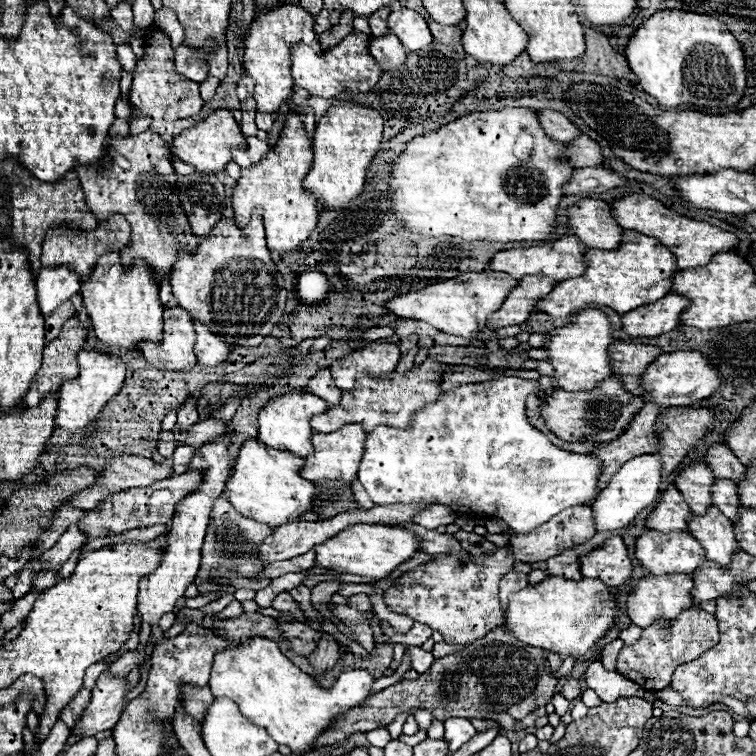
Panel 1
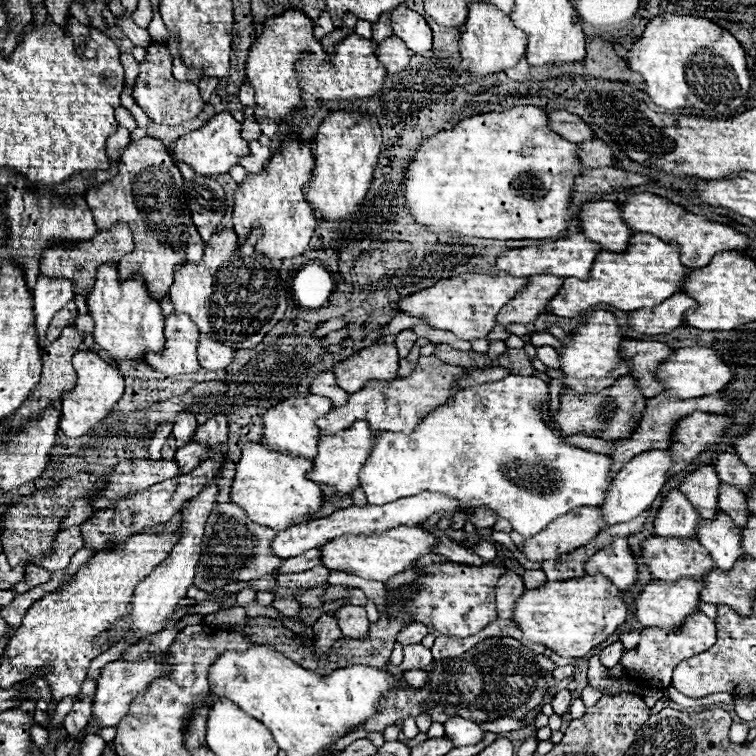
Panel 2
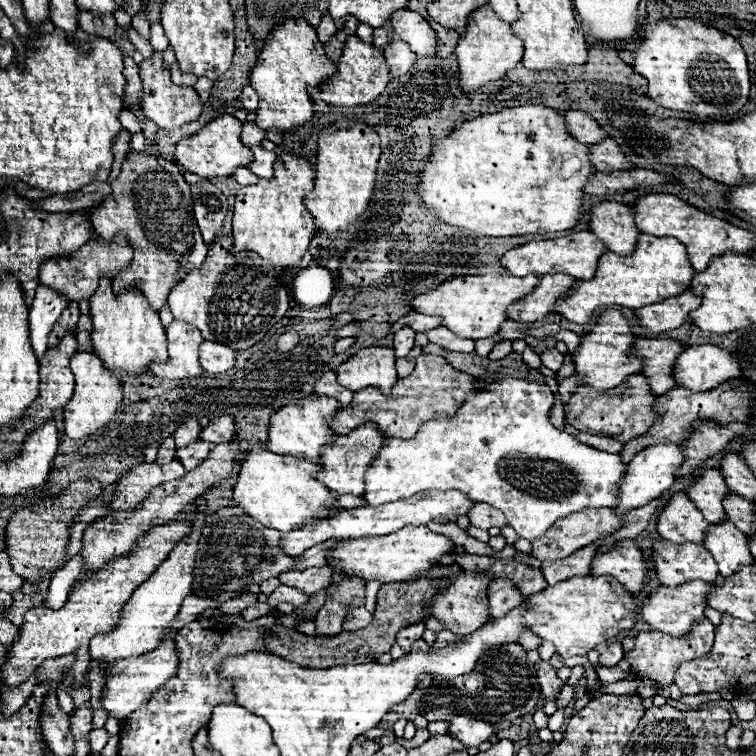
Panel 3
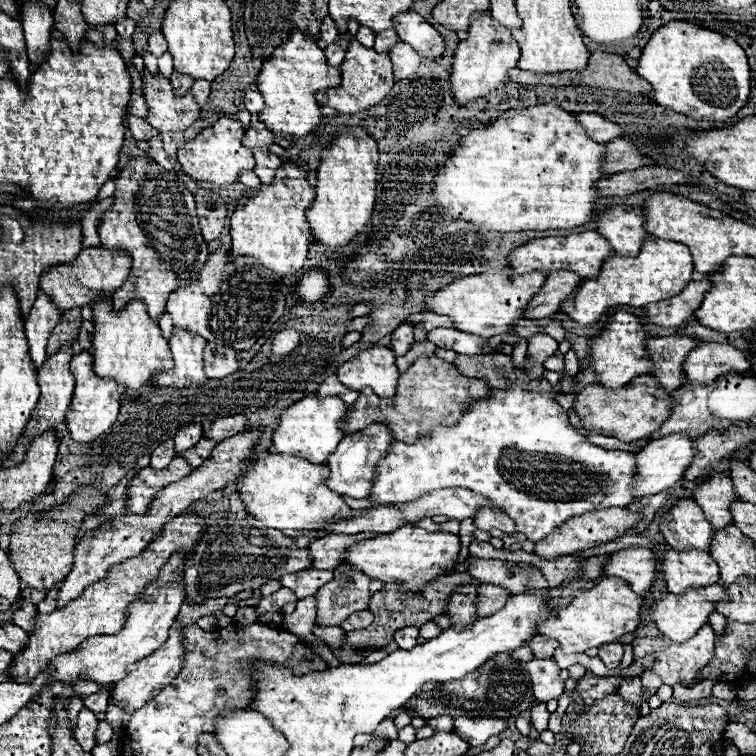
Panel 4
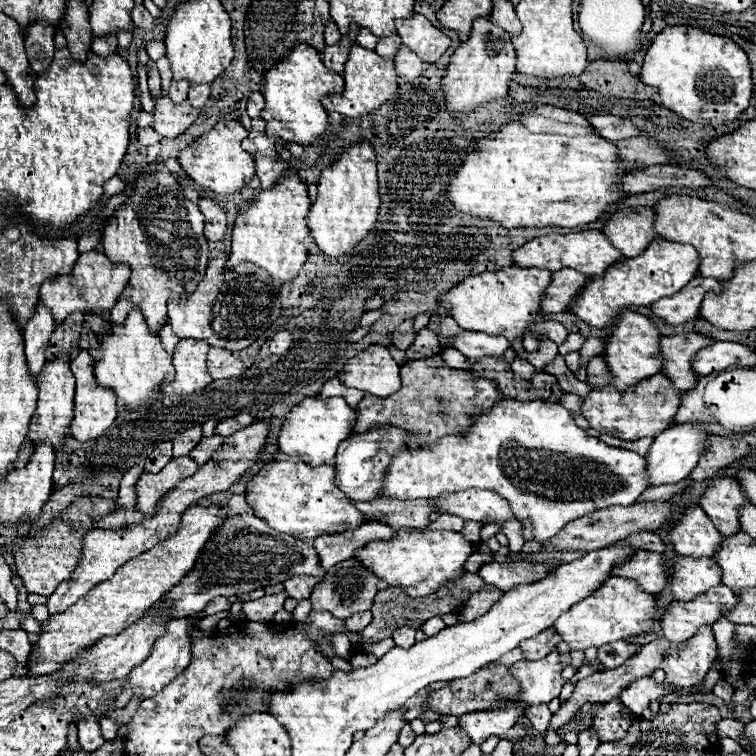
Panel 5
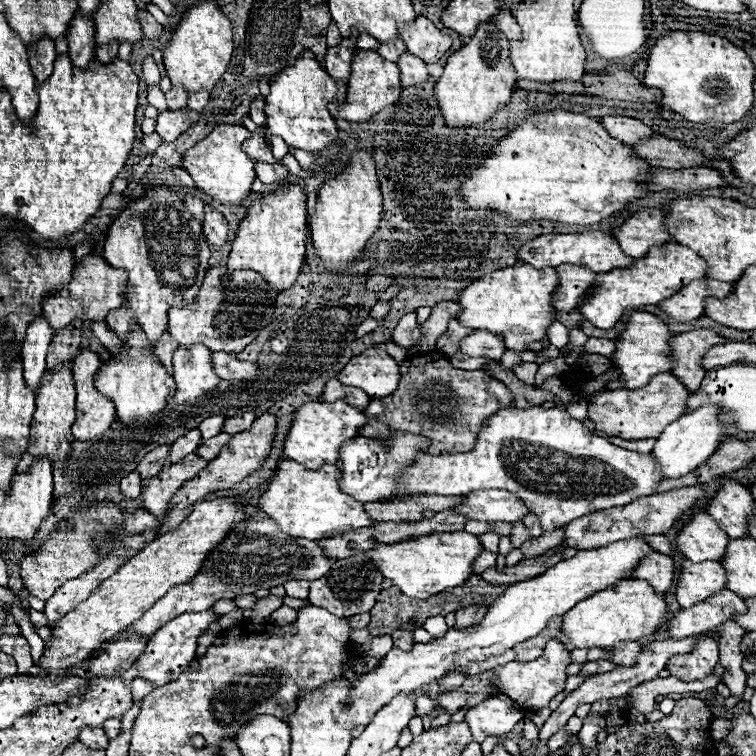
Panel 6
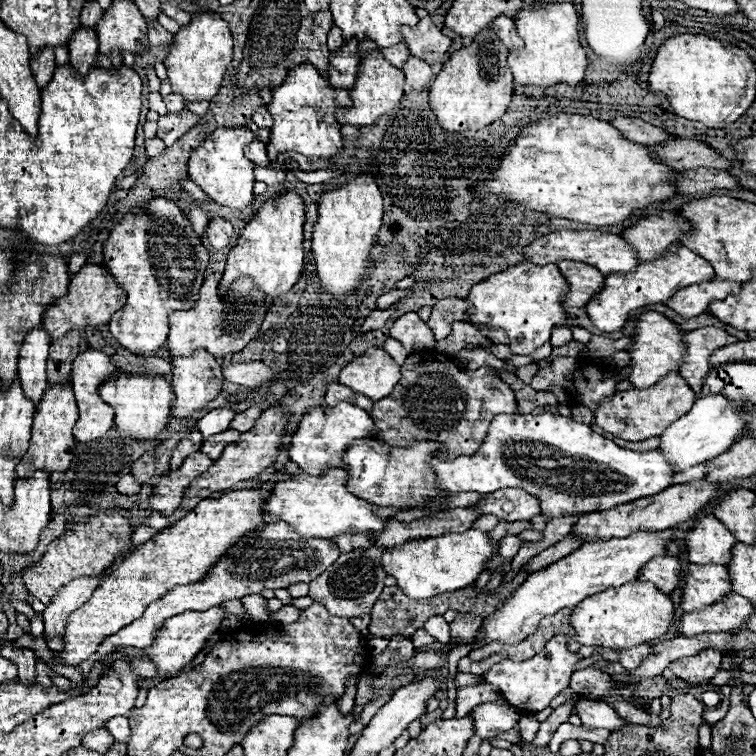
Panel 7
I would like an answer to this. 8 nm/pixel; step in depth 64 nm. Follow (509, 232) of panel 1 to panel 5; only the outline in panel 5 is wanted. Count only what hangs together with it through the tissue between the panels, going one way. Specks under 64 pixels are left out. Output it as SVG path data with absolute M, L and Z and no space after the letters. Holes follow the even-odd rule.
M542 106L504 124L500 132L488 134L476 144L476 148L470 148L460 166L460 174L450 178L448 198L456 210L482 218L490 216L490 220L496 220L504 228L574 228L596 222L610 204L630 196L620 188L622 178L630 172L620 168L620 162L616 144L602 138L584 116L554 106Z

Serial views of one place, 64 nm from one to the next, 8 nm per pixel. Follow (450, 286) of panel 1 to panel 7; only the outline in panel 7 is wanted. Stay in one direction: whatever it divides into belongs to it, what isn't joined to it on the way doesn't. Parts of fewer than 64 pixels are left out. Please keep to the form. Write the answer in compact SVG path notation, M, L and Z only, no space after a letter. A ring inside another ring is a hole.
M522 262L472 286L466 298L472 304L470 322L480 326L486 324L494 328L504 328L514 352L532 354L542 344L550 342L550 332L554 326L568 324L568 312L562 306L568 290L570 284L560 274L556 264L536 266L532 262Z

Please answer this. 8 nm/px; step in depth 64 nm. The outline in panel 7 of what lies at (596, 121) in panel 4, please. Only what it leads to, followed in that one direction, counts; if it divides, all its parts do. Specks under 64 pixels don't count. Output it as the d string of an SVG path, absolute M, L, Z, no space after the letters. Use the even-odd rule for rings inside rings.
M616 118L612 120L612 124L624 134L624 138L634 140L638 144L648 144L648 146L656 146L656 144L664 144L668 140L676 140L672 134L646 124L644 120L638 118Z

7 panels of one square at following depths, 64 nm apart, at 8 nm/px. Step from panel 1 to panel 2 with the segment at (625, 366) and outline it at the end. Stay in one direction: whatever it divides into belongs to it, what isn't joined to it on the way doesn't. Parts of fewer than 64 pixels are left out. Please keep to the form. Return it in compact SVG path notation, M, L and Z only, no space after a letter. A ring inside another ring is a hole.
M626 340L622 356L632 364L630 376L640 382L646 398L654 398L664 390L664 384L656 378L656 368L674 354L670 346L654 340Z

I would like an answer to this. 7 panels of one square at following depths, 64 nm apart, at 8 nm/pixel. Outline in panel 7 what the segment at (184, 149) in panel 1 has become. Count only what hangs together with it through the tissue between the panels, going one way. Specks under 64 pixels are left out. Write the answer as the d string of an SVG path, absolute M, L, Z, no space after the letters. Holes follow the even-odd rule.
M216 128L216 132L212 132L212 136L208 136L196 152L192 152L188 162L190 180L194 180L210 200L222 206L238 210L248 208L254 198L252 186L256 178L252 174L254 164L244 156L244 146L254 142L254 138L256 134L248 128Z

